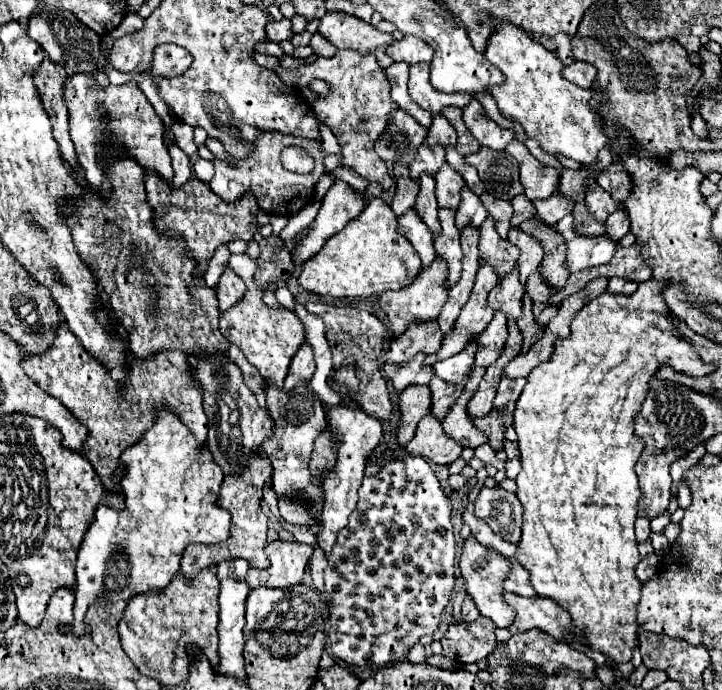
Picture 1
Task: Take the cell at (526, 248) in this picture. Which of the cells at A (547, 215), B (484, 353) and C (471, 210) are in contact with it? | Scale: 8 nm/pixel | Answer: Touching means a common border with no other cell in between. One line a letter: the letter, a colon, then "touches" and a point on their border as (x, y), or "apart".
A: apart
B: apart
C: apart

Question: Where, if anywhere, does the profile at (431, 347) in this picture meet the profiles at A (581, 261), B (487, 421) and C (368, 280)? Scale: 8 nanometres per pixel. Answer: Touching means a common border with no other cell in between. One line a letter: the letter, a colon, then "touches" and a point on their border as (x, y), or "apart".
A: apart
B: apart
C: apart

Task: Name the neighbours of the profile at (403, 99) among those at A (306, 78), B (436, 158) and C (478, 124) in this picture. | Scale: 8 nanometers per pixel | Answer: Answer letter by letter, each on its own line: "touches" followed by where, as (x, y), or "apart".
A: touches (389, 89)
B: apart
C: apart

